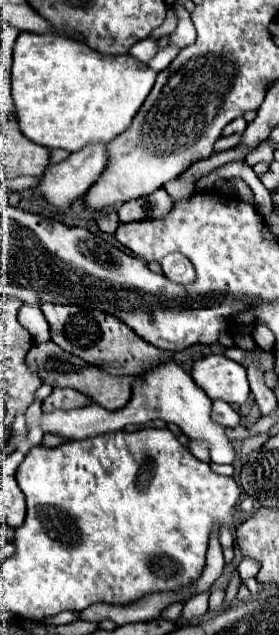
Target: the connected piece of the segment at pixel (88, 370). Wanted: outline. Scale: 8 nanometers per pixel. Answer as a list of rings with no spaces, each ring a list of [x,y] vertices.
[[[47,341],[47,343],[39,343],[35,347],[31,347],[31,351],[27,353],[27,363],[31,367],[33,373],[37,373],[41,377],[41,381],[47,381],[49,385],[53,387],[71,387],[71,389],[77,389],[81,393],[85,393],[87,397],[91,397],[97,405],[105,407],[105,409],[123,409],[129,399],[131,399],[131,393],[133,393],[133,385],[139,383],[141,379],[139,377],[121,377],[121,375],[111,375],[95,365],[89,365],[85,363],[83,359],[67,353],[67,351],[61,351],[61,347],[57,347],[53,341]]]

